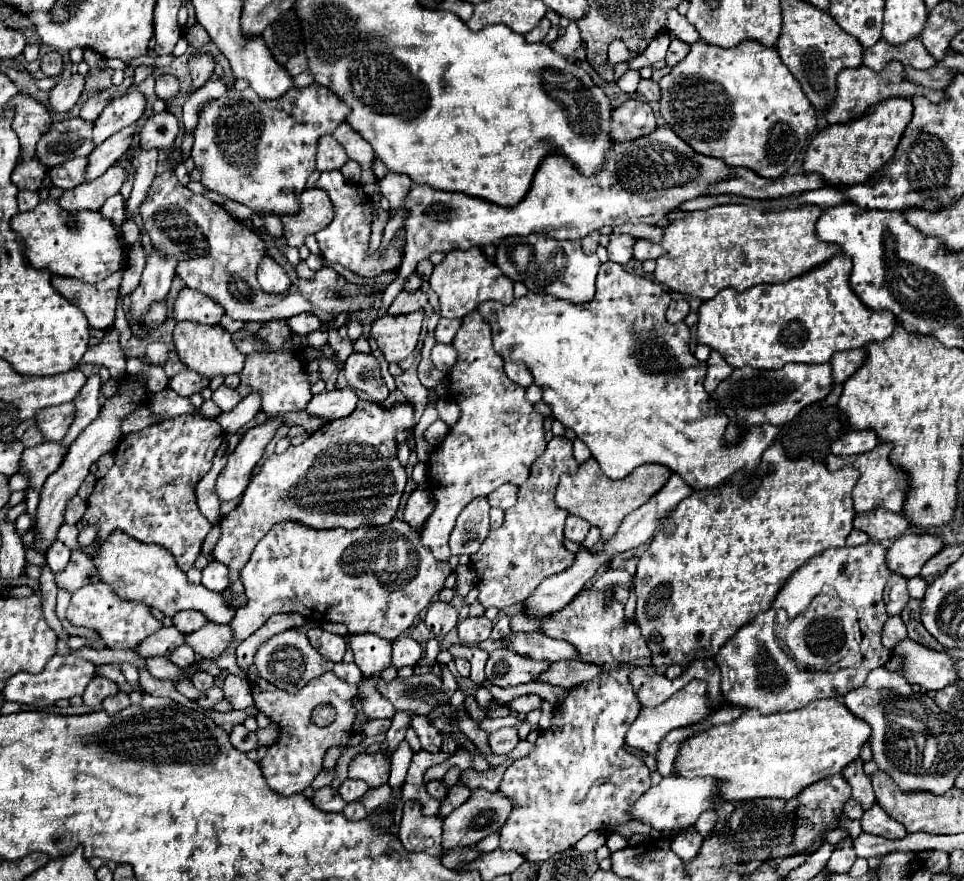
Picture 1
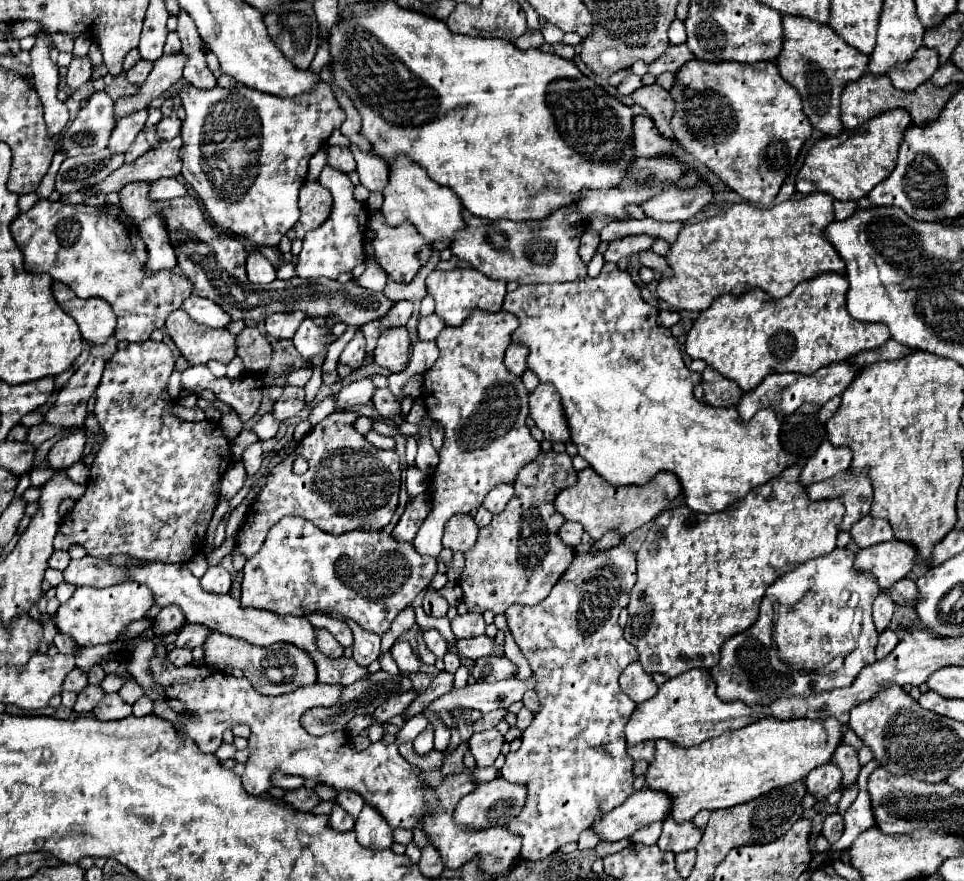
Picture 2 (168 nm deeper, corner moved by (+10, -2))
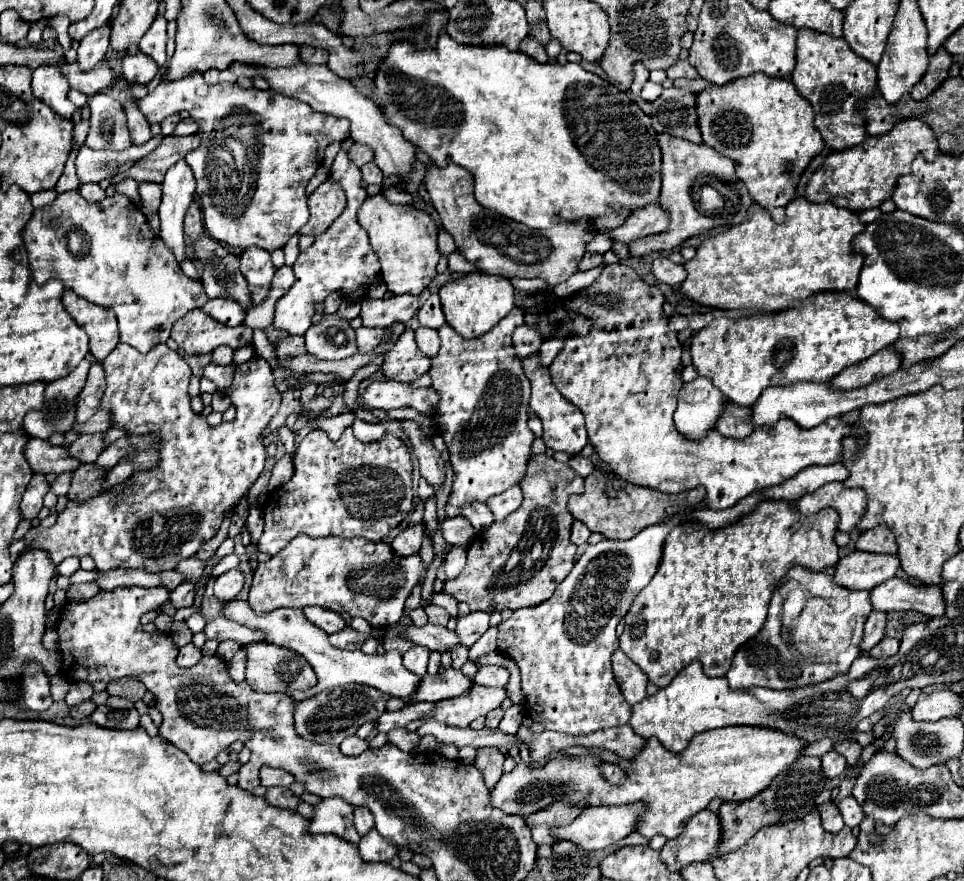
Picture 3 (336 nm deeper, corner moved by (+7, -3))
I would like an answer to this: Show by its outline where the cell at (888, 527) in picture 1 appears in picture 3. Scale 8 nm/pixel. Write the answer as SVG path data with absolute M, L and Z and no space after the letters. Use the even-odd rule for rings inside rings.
M878 524L876 528L870 528L868 532L862 532L858 536L856 550L878 552L878 554L896 554L898 546L896 546L892 530L884 524Z

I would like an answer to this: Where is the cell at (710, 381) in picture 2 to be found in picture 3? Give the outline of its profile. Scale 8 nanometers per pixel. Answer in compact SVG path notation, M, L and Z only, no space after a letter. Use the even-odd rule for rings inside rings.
M726 402L724 410L716 422L716 430L720 430L724 436L730 438L744 438L748 436L754 426L752 426L752 408L750 406L740 406L734 402Z

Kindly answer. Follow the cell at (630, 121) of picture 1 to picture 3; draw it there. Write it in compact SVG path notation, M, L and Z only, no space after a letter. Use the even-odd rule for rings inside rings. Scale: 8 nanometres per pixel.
M658 134L658 146L662 152L662 190L660 190L660 204L664 210L670 212L670 226L668 230L660 232L660 234L652 234L652 236L644 236L640 240L632 240L628 244L628 250L632 256L644 256L650 254L654 250L674 250L678 248L686 238L690 236L698 236L714 226L728 226L728 224L738 224L740 220L744 220L746 210L752 206L752 200L748 196L748 192L744 190L744 186L740 184L740 180L736 180L734 174L734 162L728 160L726 156L720 156L716 150L704 146L704 144L692 144L688 140L680 140L668 134ZM698 178L718 178L722 182L726 182L728 186L734 186L734 190L738 190L740 196L740 210L736 214L726 214L726 216L706 216L698 210L698 206L694 206L694 198L692 198L692 186Z

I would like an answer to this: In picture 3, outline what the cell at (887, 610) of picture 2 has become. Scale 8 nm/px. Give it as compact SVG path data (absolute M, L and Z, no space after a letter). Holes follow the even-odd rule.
M872 610L864 626L864 652L874 648L884 638L884 630L886 630L886 612Z

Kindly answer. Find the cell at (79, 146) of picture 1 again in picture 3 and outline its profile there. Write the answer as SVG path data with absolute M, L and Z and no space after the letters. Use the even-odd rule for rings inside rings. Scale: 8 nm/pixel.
M98 94L90 100L90 132L84 144L92 150L124 150L130 146L124 106L116 98Z

